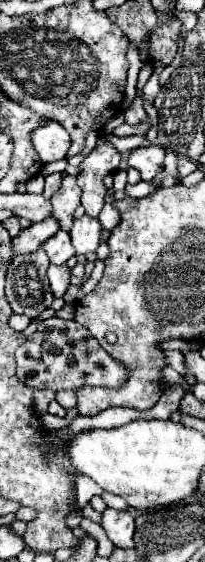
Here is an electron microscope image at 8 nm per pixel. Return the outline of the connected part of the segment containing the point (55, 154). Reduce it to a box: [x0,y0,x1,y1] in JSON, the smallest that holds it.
[31,121,71,163]

